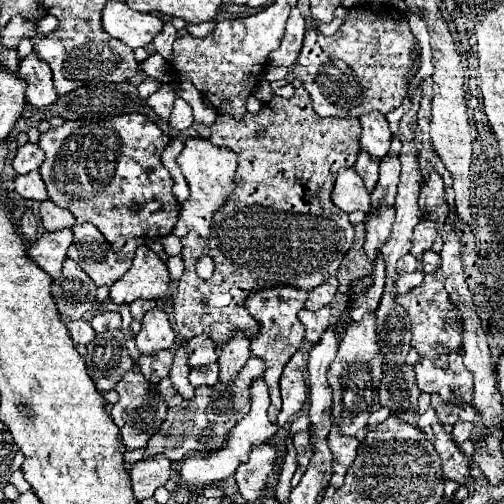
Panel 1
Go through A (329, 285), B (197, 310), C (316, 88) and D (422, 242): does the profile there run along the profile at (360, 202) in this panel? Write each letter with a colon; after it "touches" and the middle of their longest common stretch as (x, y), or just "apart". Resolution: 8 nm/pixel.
A: apart
B: touches (332, 190)
C: apart
D: apart

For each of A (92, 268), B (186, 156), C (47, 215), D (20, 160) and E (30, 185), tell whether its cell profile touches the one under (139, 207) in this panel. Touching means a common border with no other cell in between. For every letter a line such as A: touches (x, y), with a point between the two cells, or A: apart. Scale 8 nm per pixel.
A: touches (106, 238)
B: touches (177, 218)
C: touches (63, 208)
D: touches (44, 155)
E: touches (44, 184)

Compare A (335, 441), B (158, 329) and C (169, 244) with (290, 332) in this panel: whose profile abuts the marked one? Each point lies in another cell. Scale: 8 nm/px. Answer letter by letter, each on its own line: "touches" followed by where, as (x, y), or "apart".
A: apart
B: apart
C: apart

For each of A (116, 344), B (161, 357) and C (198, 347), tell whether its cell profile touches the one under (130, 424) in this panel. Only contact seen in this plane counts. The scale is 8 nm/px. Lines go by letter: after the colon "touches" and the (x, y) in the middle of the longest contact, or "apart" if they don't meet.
A: touches (123, 375)
B: touches (144, 376)
C: apart

